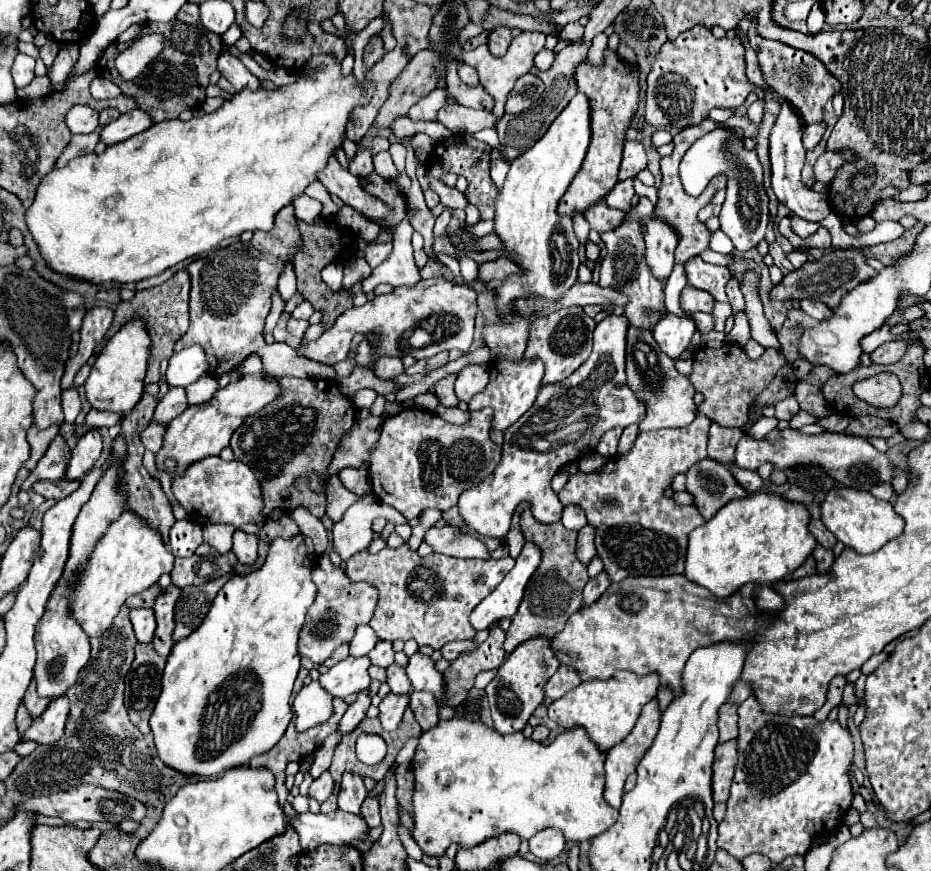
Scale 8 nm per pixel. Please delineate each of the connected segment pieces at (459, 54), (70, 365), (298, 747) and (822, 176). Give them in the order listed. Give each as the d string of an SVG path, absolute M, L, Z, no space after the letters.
M525 31L525 33L521 33L519 37L513 39L513 43L509 45L507 53L505 53L503 57L491 55L491 53L487 51L487 45L479 45L479 47L473 49L473 51L464 51L458 39L449 43L447 53L455 55L455 59L463 59L467 65L473 65L473 67L479 71L481 85L483 85L485 91L495 99L495 109L493 109L493 113L495 113L497 117L501 117L501 115L503 115L503 109L505 109L505 99L507 99L509 91L513 89L515 81L517 81L521 75L529 73L529 71L535 67L533 59L535 59L535 55L545 47L545 37L547 37L545 33L533 33L533 31L529 33L529 31Z
M93 307L85 315L83 327L81 327L79 351L77 351L75 359L67 361L67 365L65 365L65 375L61 379L61 387L63 389L69 389L73 385L75 373L81 369L81 365L87 363L87 359L93 355L95 347L103 341L105 333L111 327L111 321L113 321L113 309L109 309L109 307Z
M335 699L333 705L335 705L335 711L327 723L317 725L309 731L297 733L295 718L293 718L289 729L283 735L283 739L271 751L267 751L265 755L257 755L249 761L251 767L267 767L275 775L275 781L277 781L275 789L277 789L281 807L285 805L287 795L289 795L289 789L285 787L285 765L291 761L303 761L307 755L313 753L313 749L321 747L325 737L337 729L341 717L345 715L345 711L349 707L349 703L345 699Z
M827 151L827 153L823 153L815 163L815 179L829 185L837 167L841 167L849 159L851 159L851 151L841 151L841 153L829 153Z

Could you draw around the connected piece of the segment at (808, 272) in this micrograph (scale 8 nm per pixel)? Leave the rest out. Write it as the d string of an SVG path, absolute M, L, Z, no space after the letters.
M855 247L833 249L831 253L823 255L819 261L815 263L809 261L801 269L795 269L793 273L785 275L783 281L775 285L769 295L773 297L773 301L815 299L815 301L827 303L829 307L837 307L837 303L841 303L841 299L845 297L845 291L851 291L853 287L857 287L857 283L865 283L865 279L869 279L869 275L875 275L875 273L877 271L867 263L867 257L859 253Z

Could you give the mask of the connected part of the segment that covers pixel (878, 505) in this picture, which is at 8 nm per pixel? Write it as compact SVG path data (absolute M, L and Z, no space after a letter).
M837 487L827 493L825 503L821 505L821 521L841 543L845 543L845 547L851 547L857 553L873 553L881 549L887 541L901 535L905 527L889 501L881 501L871 493L847 487Z

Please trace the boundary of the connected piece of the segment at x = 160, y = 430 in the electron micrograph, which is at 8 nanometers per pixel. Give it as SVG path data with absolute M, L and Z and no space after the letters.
M149 423L149 427L141 433L141 441L145 445L145 449L149 449L151 453L157 453L161 451L163 447L163 433L165 433L165 427L167 425L161 425L161 423Z

